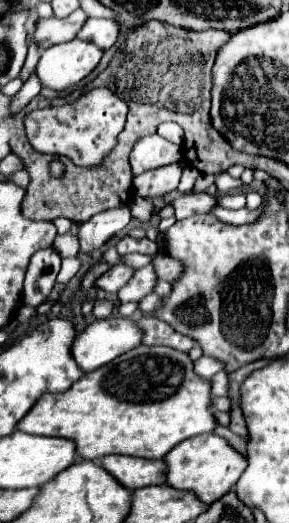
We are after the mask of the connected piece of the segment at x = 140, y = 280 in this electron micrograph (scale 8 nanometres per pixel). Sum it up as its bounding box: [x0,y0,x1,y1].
[118,264,158,302]

